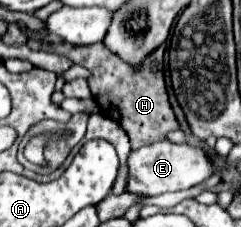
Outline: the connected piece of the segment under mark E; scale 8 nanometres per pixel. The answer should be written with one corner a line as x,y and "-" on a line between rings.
168,140
146,144
138,150
132,150
126,164
128,164
126,192
138,196
156,196
164,192
186,190
196,184
202,184
214,174
212,156
208,156
202,148
194,148
188,144
172,144

